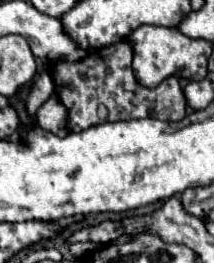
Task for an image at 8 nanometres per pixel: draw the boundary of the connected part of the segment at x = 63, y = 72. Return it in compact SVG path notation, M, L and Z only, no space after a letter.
M127 41L103 47L101 51L89 53L79 61L55 63L51 69L55 81L55 93L69 109L69 129L85 131L101 123L99 107L107 109L107 121L133 121L145 117L159 117L163 121L181 121L185 117L187 103L179 79L175 75L167 77L159 87L147 89L137 83L131 69L131 47Z

